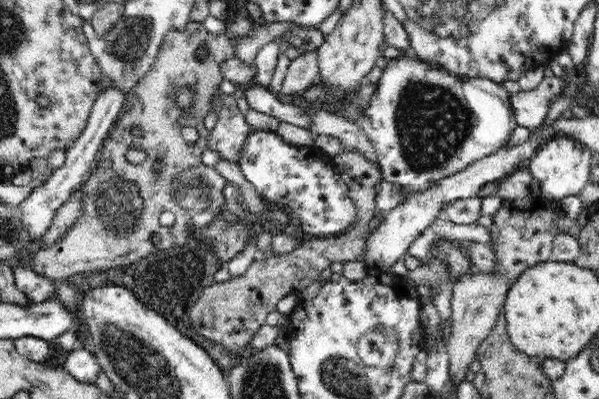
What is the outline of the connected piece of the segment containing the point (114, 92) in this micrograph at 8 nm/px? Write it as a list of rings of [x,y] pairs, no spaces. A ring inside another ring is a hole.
[[[108,85],[105,89],[99,91],[92,110],[90,111],[86,128],[78,137],[78,140],[65,151],[65,162],[49,176],[44,184],[36,184],[33,191],[27,196],[26,200],[20,204],[21,220],[25,230],[31,236],[31,242],[36,244],[38,238],[48,232],[52,224],[52,218],[56,212],[67,201],[75,189],[78,189],[92,172],[96,158],[103,146],[103,141],[107,138],[109,132],[115,125],[117,118],[122,114],[124,106],[124,91],[116,85]]]

